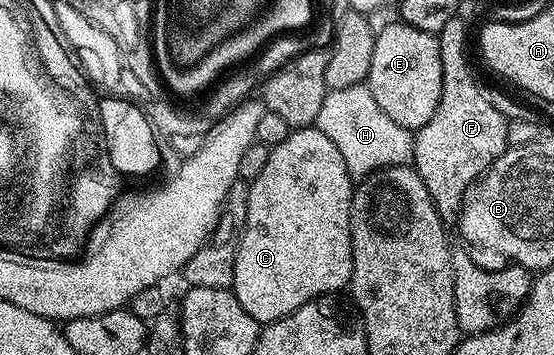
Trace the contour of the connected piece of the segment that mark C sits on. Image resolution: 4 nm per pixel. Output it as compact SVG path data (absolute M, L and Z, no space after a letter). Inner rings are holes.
M317 127L291 131L284 143L271 148L264 171L249 182L249 187L246 226L237 238L234 250L232 291L240 307L244 307L252 319L269 323L304 307L304 303L337 294L337 289L345 290L350 283L354 262L350 212L356 185L348 167L344 167L344 155L336 151L336 143Z

